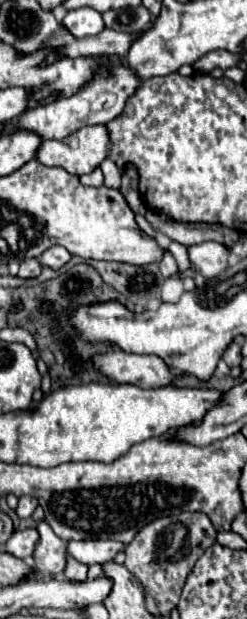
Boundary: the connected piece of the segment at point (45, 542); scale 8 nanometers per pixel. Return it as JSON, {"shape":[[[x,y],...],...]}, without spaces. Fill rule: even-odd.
{"shape":[[[45,520],[37,524],[39,542],[33,552],[33,572],[25,580],[55,578],[65,570],[67,564],[67,542],[61,540]]]}

